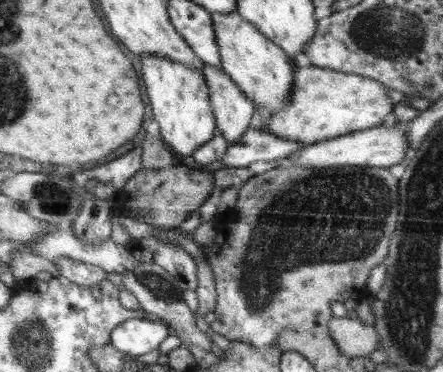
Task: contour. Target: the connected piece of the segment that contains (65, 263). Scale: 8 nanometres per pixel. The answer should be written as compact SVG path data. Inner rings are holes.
M60 257L53 265L56 272L58 272L58 276L81 286L93 286L110 275L110 273L96 265L82 263L82 261L72 261L68 257Z

